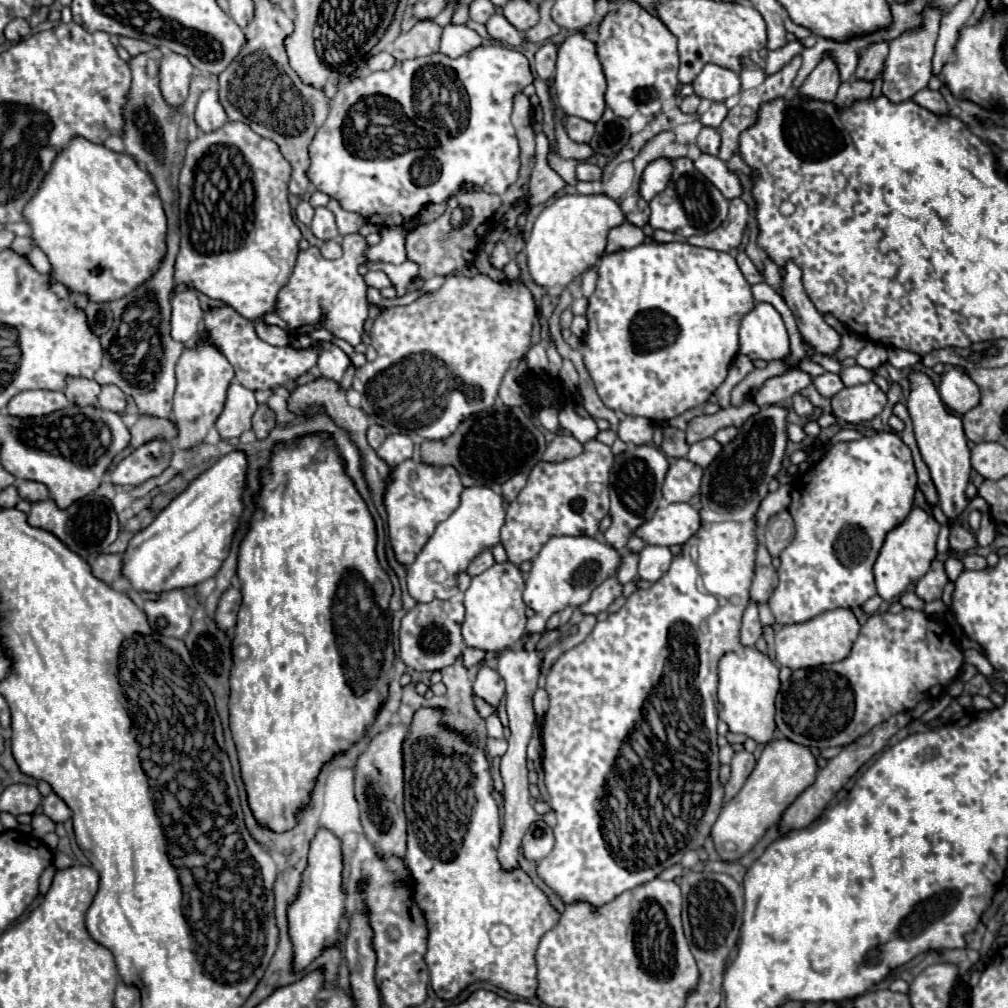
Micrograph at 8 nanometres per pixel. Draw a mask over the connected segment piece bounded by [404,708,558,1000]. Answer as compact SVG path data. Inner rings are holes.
M420 708L414 714L414 722L408 728L408 740L404 742L404 810L408 818L406 862L416 884L416 904L424 910L430 930L428 952L424 956L430 970L430 984L442 1000L454 1000L474 982L488 982L520 998L534 998L536 944L540 942L540 936L556 924L558 914L546 902L536 900L538 890L526 872L520 868L504 870L498 862L500 814L498 804L490 796L492 776L486 756L460 734L440 728L438 720L440 716L436 710ZM494 926L508 928L510 936L504 942L490 942L490 930Z

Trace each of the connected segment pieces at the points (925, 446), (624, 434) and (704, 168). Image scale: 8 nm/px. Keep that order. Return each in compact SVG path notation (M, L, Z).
M910 370L908 382L910 382L910 394L906 400L906 408L908 408L910 420L914 424L914 432L916 432L916 440L918 440L922 458L924 458L926 466L930 468L932 480L938 488L938 496L940 496L938 504L944 510L944 514L950 518L950 522L958 522L958 514L968 506L964 490L968 486L970 470L972 470L970 448L968 448L966 436L964 436L962 418L956 414L950 414L946 410L944 402L940 400L940 394L928 374Z
M626 416L618 426L618 438L622 442L632 442L636 446L652 442L654 424L640 416Z
M700 154L700 156L694 160L694 168L696 168L698 172L702 172L728 200L740 196L742 186L740 186L738 176L736 176L734 172L730 172L730 170L726 168L726 164L724 164L718 156Z

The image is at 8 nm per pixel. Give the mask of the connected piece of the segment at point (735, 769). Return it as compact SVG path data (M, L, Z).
M740 750L740 752L734 754L732 764L730 764L732 766L732 776L730 776L728 784L726 784L726 794L724 794L724 800L726 802L732 800L732 796L736 796L736 792L744 786L744 782L750 776L754 764L756 764L756 758L750 752Z

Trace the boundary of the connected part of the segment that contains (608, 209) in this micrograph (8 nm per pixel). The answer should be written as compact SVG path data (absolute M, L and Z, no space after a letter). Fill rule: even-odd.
M598 194L598 196L560 196L550 206L546 206L540 216L536 218L530 236L526 238L526 262L532 280L538 286L568 286L574 276L584 272L586 268L594 266L606 248L608 230L620 226L626 220L624 212L620 210L618 202Z

